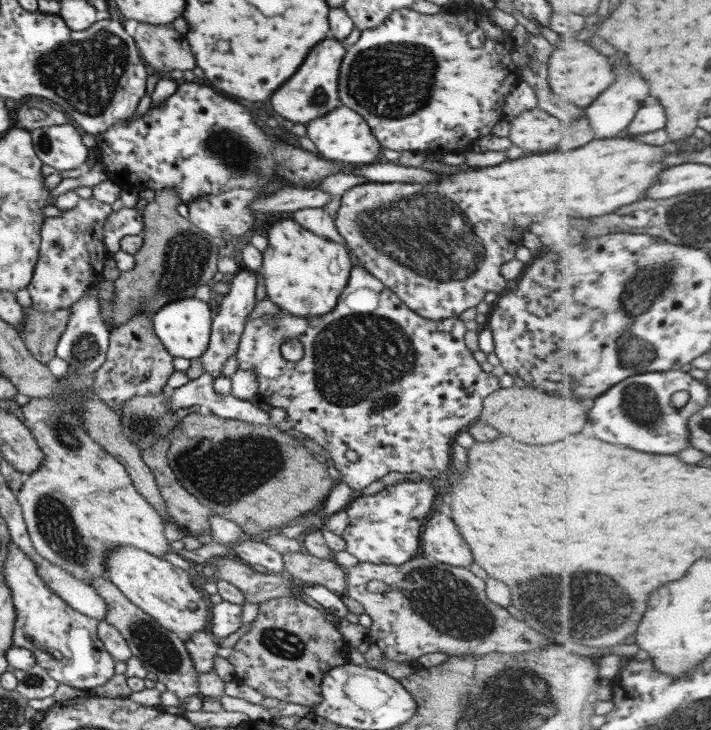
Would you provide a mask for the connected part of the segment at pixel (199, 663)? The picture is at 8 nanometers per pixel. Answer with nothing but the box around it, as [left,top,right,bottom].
[185,631,218,672]

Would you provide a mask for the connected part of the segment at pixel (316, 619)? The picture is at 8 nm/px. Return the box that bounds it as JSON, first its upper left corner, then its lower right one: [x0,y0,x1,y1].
[227,596,348,710]

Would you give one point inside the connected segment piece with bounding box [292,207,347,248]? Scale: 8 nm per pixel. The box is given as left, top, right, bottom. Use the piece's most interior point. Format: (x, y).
(316, 220)

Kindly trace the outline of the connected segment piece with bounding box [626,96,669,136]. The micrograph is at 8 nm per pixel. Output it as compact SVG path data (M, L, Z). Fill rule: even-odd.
M650 98L642 105L641 111L637 114L636 120L626 130L626 135L636 136L646 132L666 129L669 126L669 113L665 105L660 104L658 98Z

